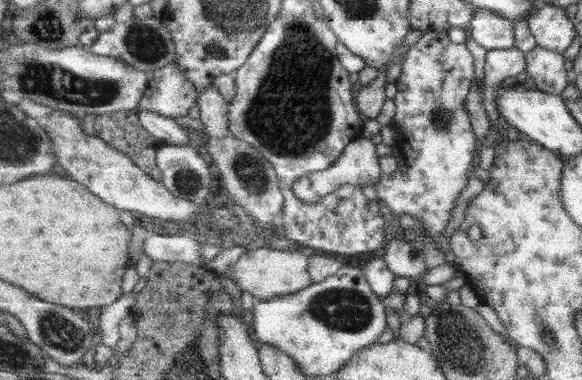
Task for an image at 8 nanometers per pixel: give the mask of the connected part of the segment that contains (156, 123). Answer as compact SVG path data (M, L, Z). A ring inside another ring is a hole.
M136 108L135 112L141 119L143 127L150 131L156 138L159 138L166 145L188 146L191 145L189 134L175 122L173 117L165 117L151 110Z

